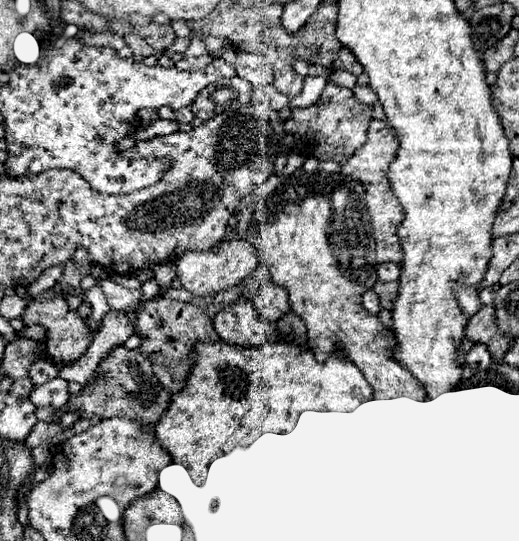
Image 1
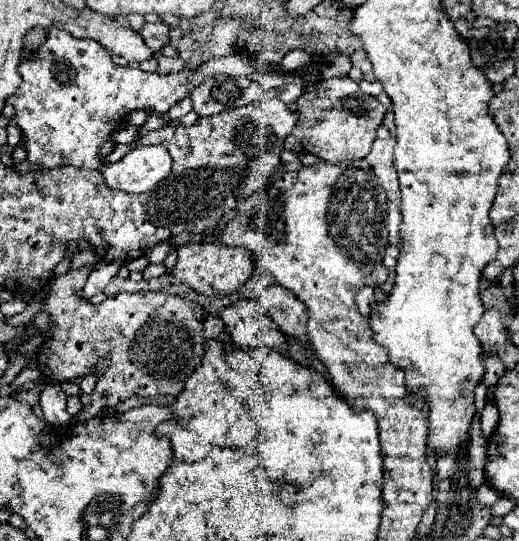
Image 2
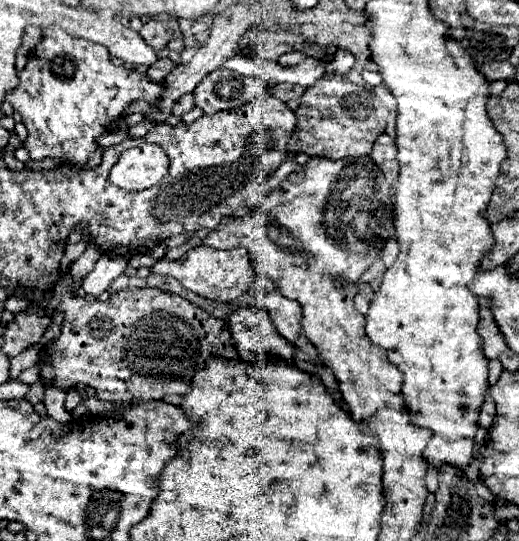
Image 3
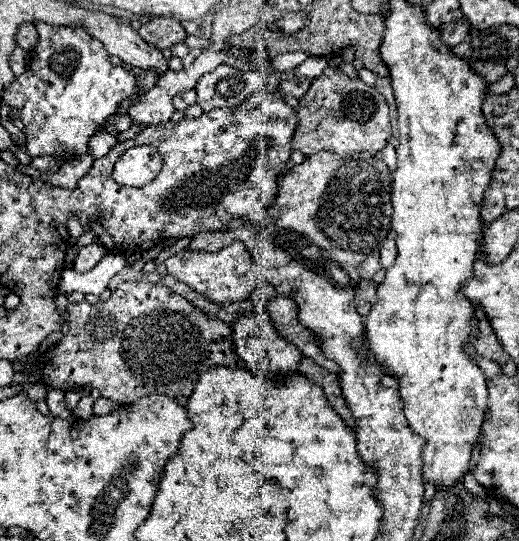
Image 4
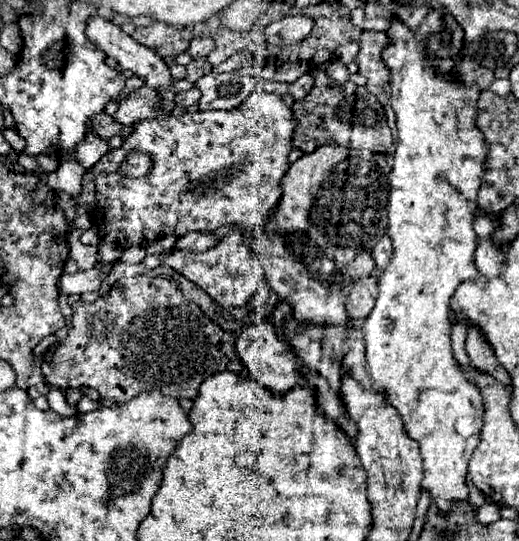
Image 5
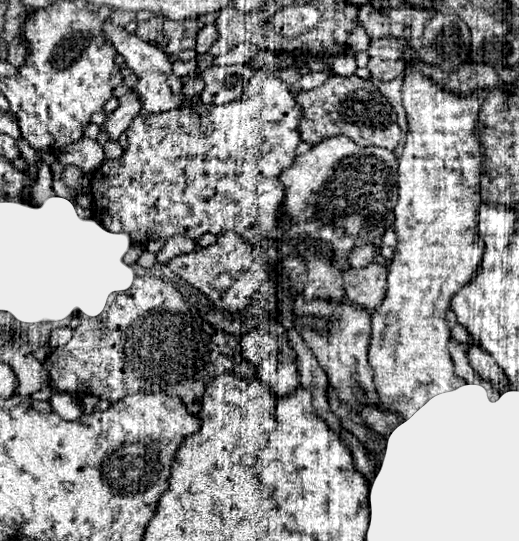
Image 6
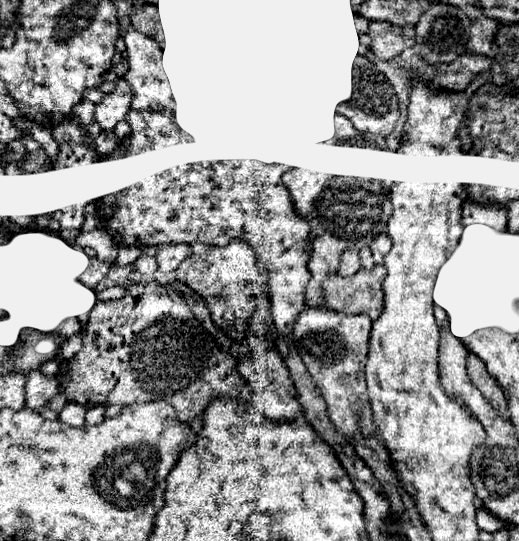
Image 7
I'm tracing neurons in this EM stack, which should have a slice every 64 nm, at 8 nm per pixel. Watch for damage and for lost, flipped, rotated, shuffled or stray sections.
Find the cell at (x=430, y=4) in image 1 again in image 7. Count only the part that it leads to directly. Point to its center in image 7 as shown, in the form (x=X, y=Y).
(x=428, y=437)

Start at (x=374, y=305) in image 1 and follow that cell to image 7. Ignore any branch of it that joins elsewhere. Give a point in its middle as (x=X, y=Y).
(x=365, y=293)

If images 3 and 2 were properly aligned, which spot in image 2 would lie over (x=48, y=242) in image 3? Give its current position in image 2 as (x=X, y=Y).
(x=48, y=242)

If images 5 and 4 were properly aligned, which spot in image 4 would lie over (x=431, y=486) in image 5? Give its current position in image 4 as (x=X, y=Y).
(x=434, y=485)

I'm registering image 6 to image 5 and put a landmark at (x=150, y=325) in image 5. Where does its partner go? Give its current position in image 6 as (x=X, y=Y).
(x=149, y=327)

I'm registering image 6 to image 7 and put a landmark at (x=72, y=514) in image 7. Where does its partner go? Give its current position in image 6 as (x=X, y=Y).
(x=75, y=508)

